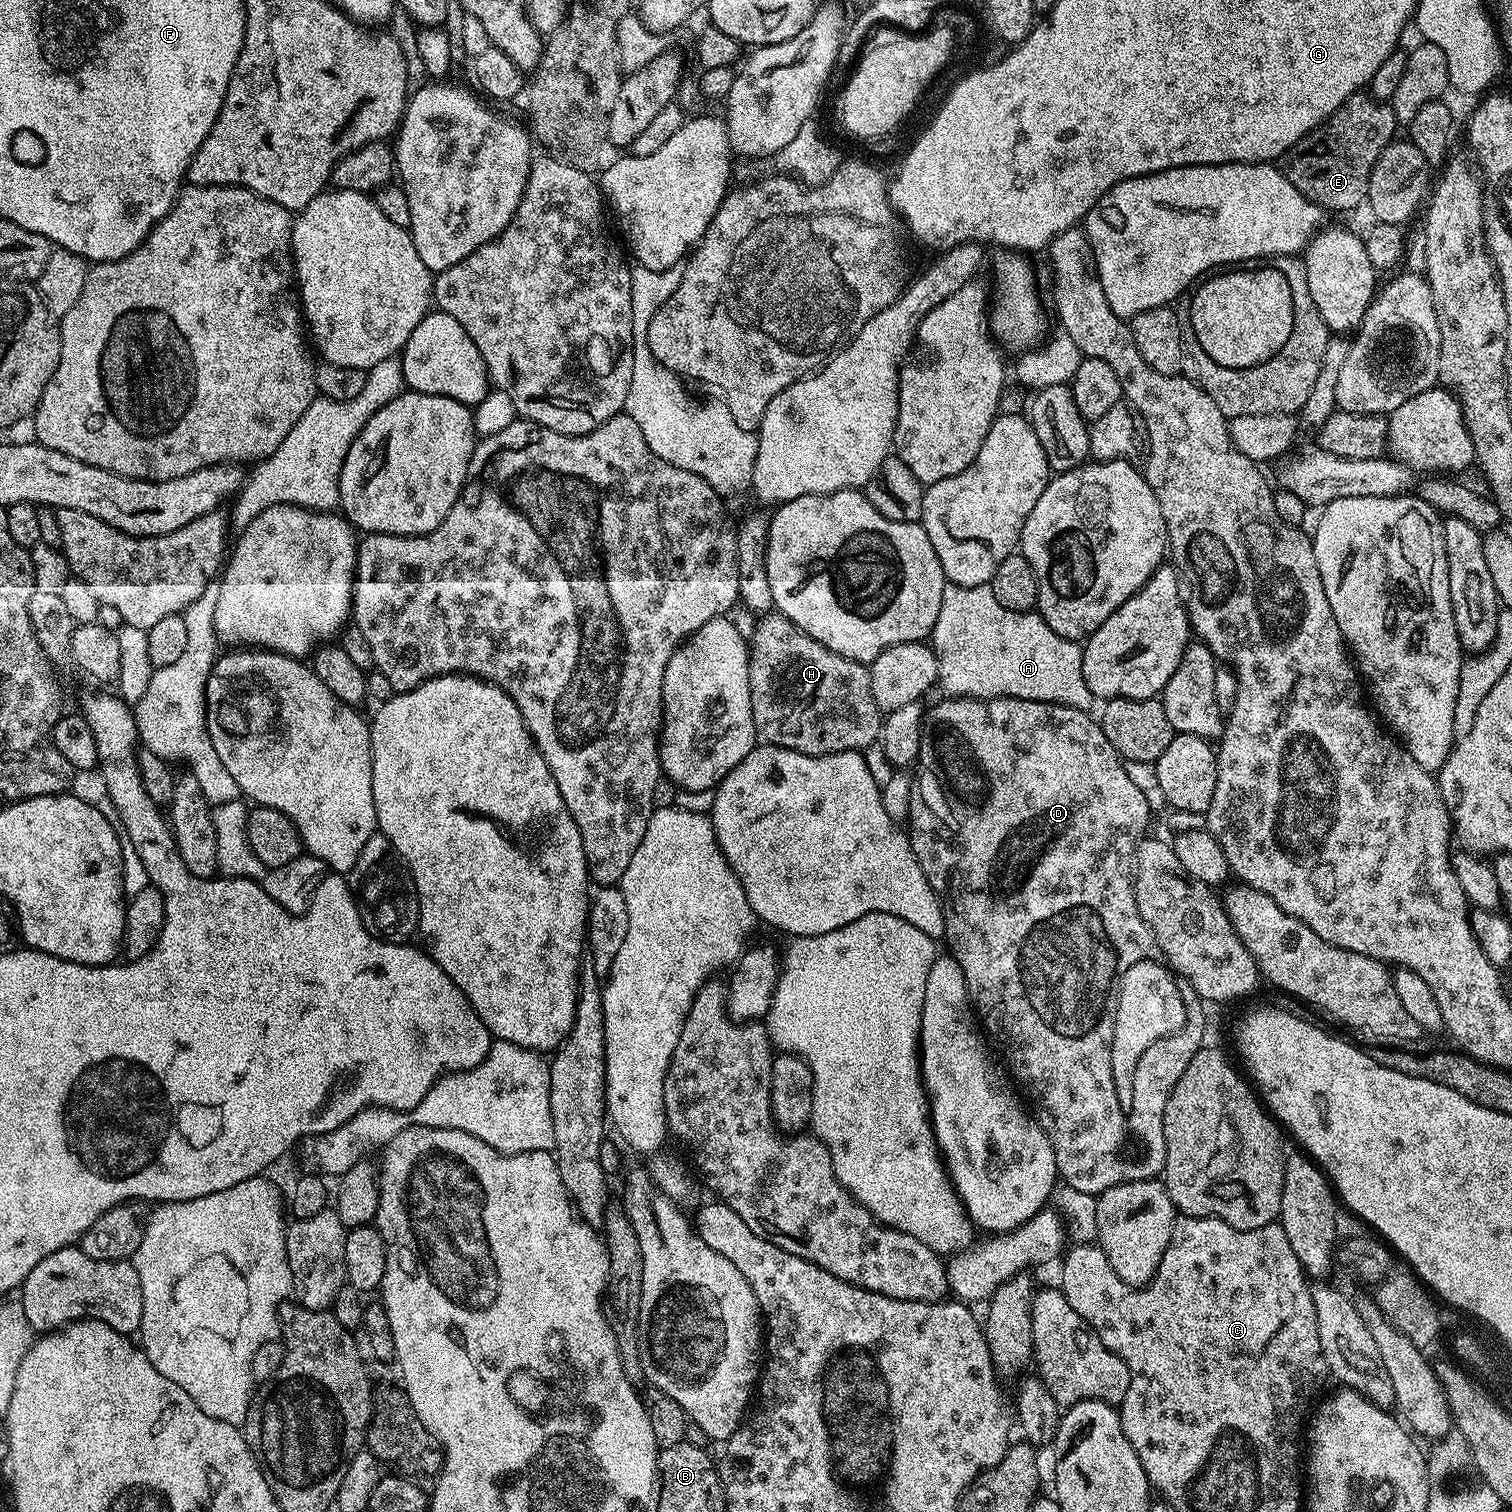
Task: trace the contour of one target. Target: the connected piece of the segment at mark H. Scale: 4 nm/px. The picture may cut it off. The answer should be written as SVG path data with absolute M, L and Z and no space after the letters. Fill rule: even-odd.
M771 611L761 615L755 621L756 628L750 637L748 646L748 677L750 678L750 706L752 707L752 721L756 727L756 735L765 744L773 744L786 750L801 752L807 756L829 756L839 752L858 752L875 745L880 734L882 713L874 702L874 694L870 694L870 674L868 668L863 664L847 660L831 652L830 649L822 646L814 638L810 638L798 630L781 612Z

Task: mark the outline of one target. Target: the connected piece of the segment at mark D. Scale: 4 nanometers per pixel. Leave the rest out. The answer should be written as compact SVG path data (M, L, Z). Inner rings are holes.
M994 697L992 699L940 698L933 708L924 713L922 731L920 733L920 754L918 757L918 802L920 812L913 811L910 816L912 829L907 829L908 843L918 858L918 866L922 866L922 874L930 882L930 886L944 905L944 934L948 940L947 951L962 966L964 981L968 987L968 999L974 1005L977 1017L984 1019L983 1031L993 1036L1000 1043L1004 1056L1008 1059L1008 1068L1012 1071L1011 1079L1020 1083L1019 1091L1028 1095L1032 1103L1031 1111L1040 1129L1046 1134L1050 1146L1054 1150L1056 1171L1059 1179L1067 1187L1078 1190L1087 1196L1099 1197L1110 1186L1118 1186L1122 1182L1138 1182L1154 1180L1163 1173L1166 1166L1166 1138L1164 1137L1164 1115L1166 1102L1178 1082L1186 1066L1190 1066L1190 1058L1205 1047L1204 1031L1208 1028L1208 1020L1204 1017L1205 1001L1200 999L1198 990L1190 986L1190 982L1177 979L1178 993L1185 1003L1185 1024L1175 1035L1162 1037L1150 1045L1149 1049L1138 1060L1134 1070L1132 1108L1136 1112L1136 1136L1144 1143L1144 1156L1137 1160L1124 1157L1124 1132L1120 1129L1122 1109L1119 1104L1118 1090L1115 1089L1111 1074L1111 1042L1114 1032L1114 986L1120 976L1126 973L1136 962L1161 959L1160 947L1148 923L1138 914L1136 902L1136 881L1134 879L1134 861L1136 846L1145 839L1148 828L1150 809L1146 802L1146 794L1134 786L1130 774L1124 769L1125 761L1110 746L1106 734L1095 719L1082 709L1074 709L1070 705L1048 703L1046 701L1019 700L1016 697Z

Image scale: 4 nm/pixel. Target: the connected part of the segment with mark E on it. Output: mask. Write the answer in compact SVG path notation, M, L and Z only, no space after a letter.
M1367 91L1354 93L1329 120L1303 136L1282 157L1284 177L1311 204L1332 212L1348 212L1368 198L1368 183L1374 162L1397 135L1398 121L1391 103L1381 102Z

